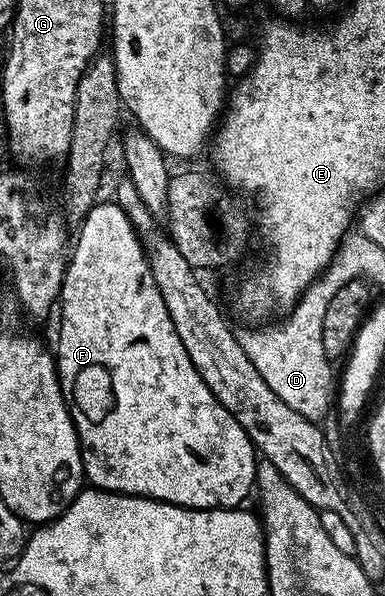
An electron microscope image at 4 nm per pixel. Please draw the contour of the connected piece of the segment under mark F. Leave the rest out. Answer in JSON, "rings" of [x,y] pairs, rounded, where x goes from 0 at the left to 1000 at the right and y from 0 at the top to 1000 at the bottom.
{"rings":[[[299,336],[252,337],[244,349],[234,349],[234,356],[223,362],[223,369],[203,381],[200,396],[192,399],[192,411],[182,419],[177,448],[166,458],[166,475],[156,485],[156,498],[151,502],[151,527],[156,520],[156,562],[145,567],[145,581],[140,579],[140,599],[145,604],[145,624],[156,631],[156,654],[166,659],[166,671],[177,678],[177,688],[187,695],[187,710],[197,720],[197,730],[208,733],[208,763],[218,773],[221,804],[247,820],[275,822],[283,829],[335,829],[338,832],[358,832],[361,836],[397,836],[413,842],[439,842],[455,849],[473,852],[494,852],[496,856],[610,856],[631,851],[634,842],[644,836],[644,827],[657,827],[665,812],[665,784],[670,780],[670,757],[657,748],[649,732],[639,732],[639,725],[629,718],[629,711],[618,711],[618,705],[608,705],[608,698],[597,698],[597,691],[579,681],[556,664],[556,658],[545,658],[545,651],[535,644],[535,638],[525,638],[525,631],[514,631],[514,617],[504,617],[504,611],[494,611],[494,597],[483,597],[483,584],[473,584],[473,570],[462,570],[462,557],[452,557],[452,537],[442,537],[442,523],[431,523],[431,503],[421,503],[421,490],[410,490],[410,477],[400,477],[400,463],[390,456],[390,443],[384,433],[374,428],[374,411],[364,408],[364,398],[353,394],[353,384],[338,376],[338,369],[327,362],[327,356],[317,356],[317,349]]]}

